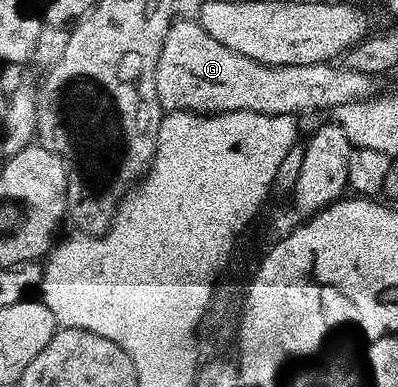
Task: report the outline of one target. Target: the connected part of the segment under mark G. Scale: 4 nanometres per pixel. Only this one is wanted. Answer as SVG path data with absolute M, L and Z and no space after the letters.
M178 18L169 27L167 37L163 41L163 53L159 53L159 65L157 66L157 92L159 93L159 101L162 108L166 112L170 111L196 111L202 115L221 115L224 111L254 111L255 113L267 113L268 115L293 115L297 111L319 111L323 107L332 109L343 103L353 103L357 100L370 98L374 94L373 83L374 76L367 73L359 73L351 70L350 67L338 65L333 67L332 62L328 63L296 63L295 65L283 65L275 67L271 63L260 63L257 59L252 59L249 55L243 53L235 53L235 49L227 49L227 45L223 45L219 41L215 41L215 37L211 37L211 33L207 33L207 29L203 29L200 22L189 19Z

